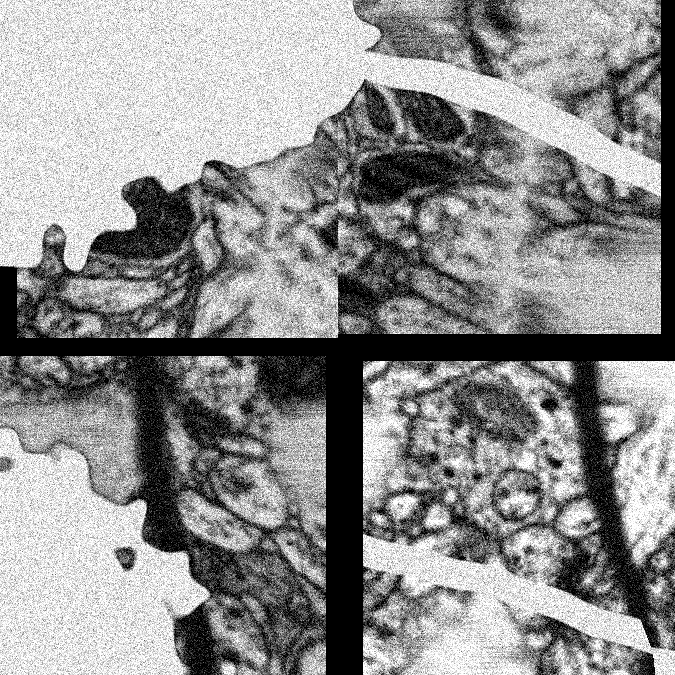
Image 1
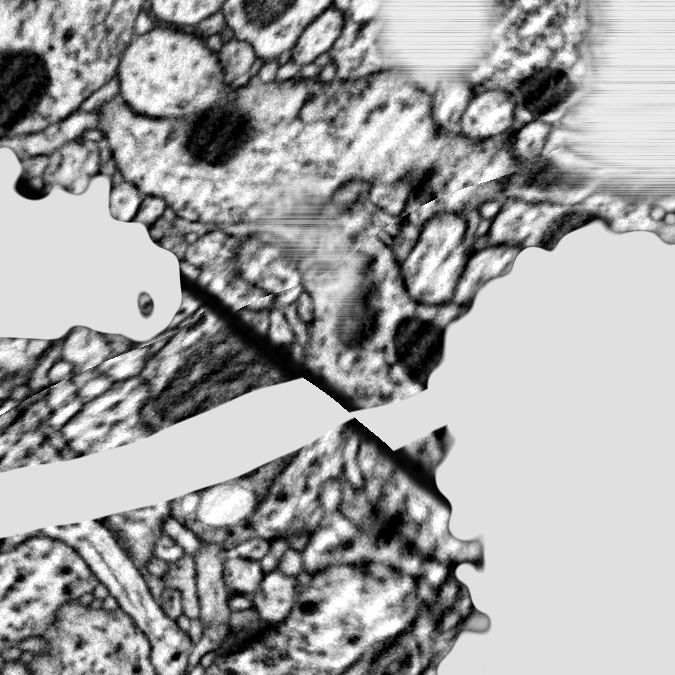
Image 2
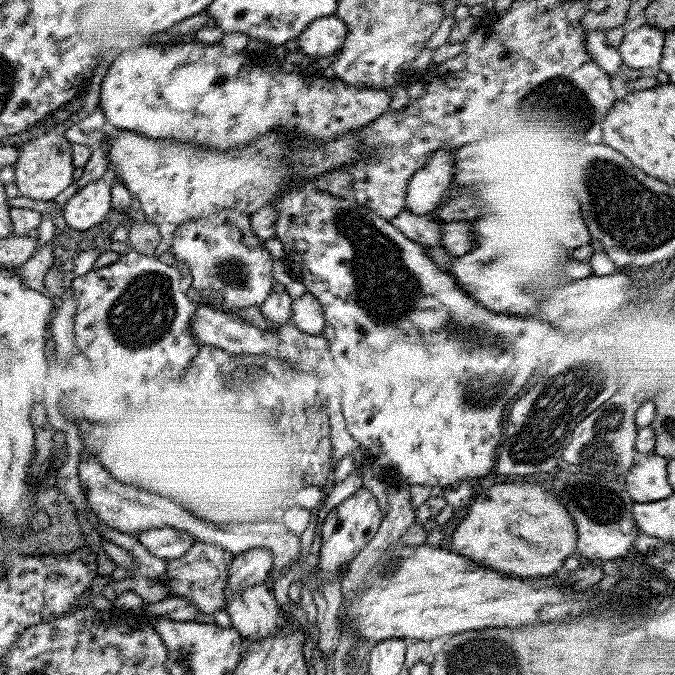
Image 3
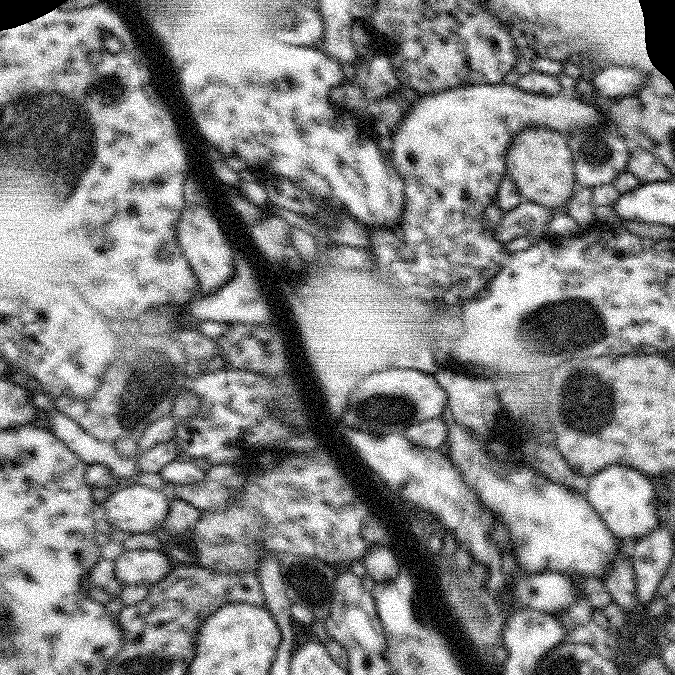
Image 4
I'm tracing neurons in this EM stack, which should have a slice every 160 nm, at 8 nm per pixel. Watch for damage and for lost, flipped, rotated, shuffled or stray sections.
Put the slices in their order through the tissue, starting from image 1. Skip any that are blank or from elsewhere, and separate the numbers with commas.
1, 3, 2, 4

